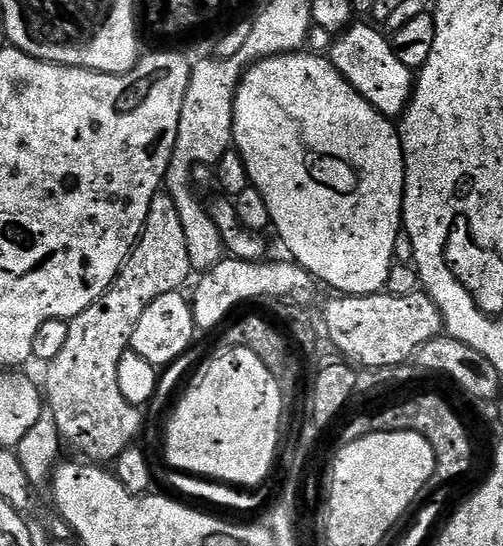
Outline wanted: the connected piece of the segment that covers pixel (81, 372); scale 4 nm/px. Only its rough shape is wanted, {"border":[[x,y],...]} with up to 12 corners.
{"border":[[151,200],[111,288],[48,363],[60,441],[97,464],[142,411],[119,360],[147,304],[194,273],[175,200]]}

